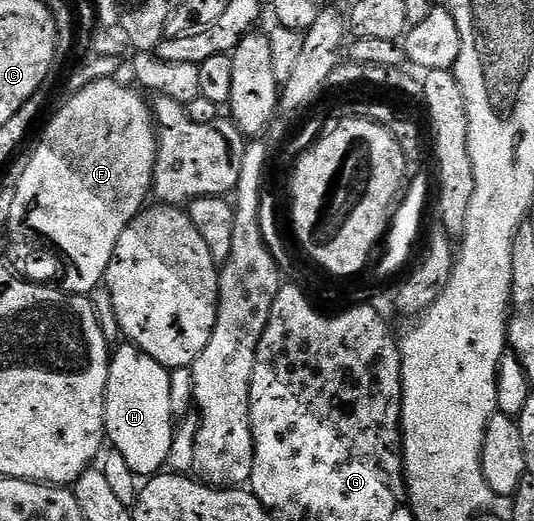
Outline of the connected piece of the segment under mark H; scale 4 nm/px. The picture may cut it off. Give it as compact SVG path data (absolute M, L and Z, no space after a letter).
M122 344L110 356L106 385L106 437L109 445L124 456L135 476L146 480L159 473L174 450L171 371L148 356L139 346Z

